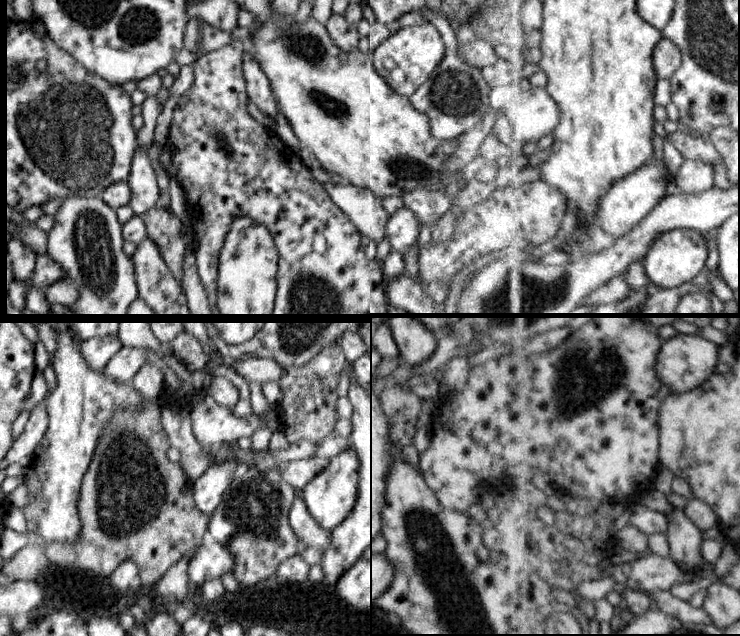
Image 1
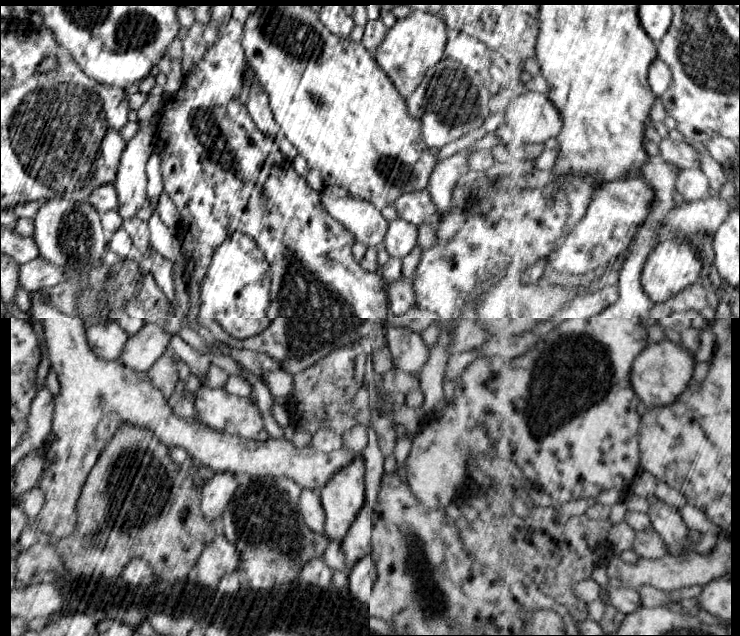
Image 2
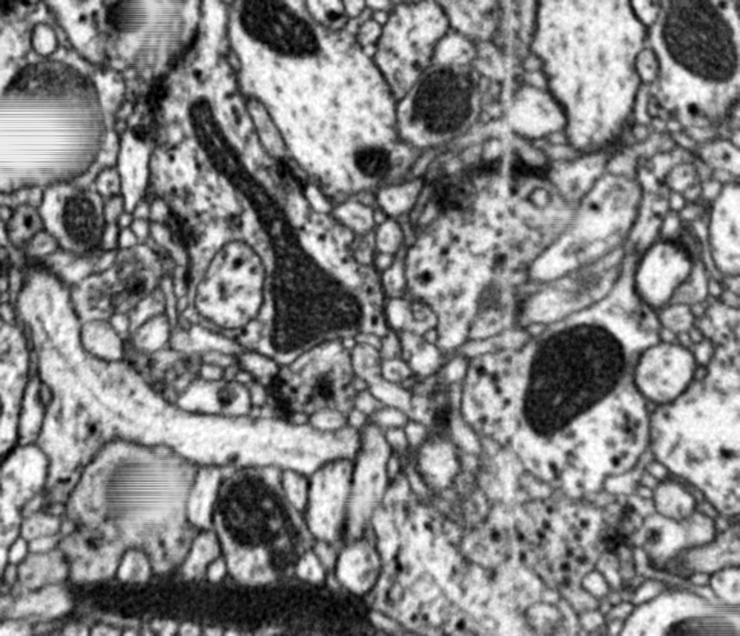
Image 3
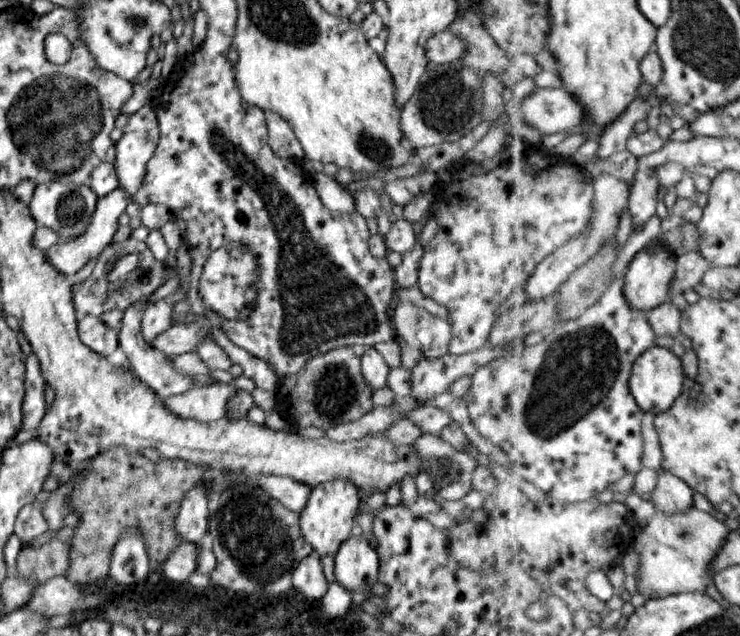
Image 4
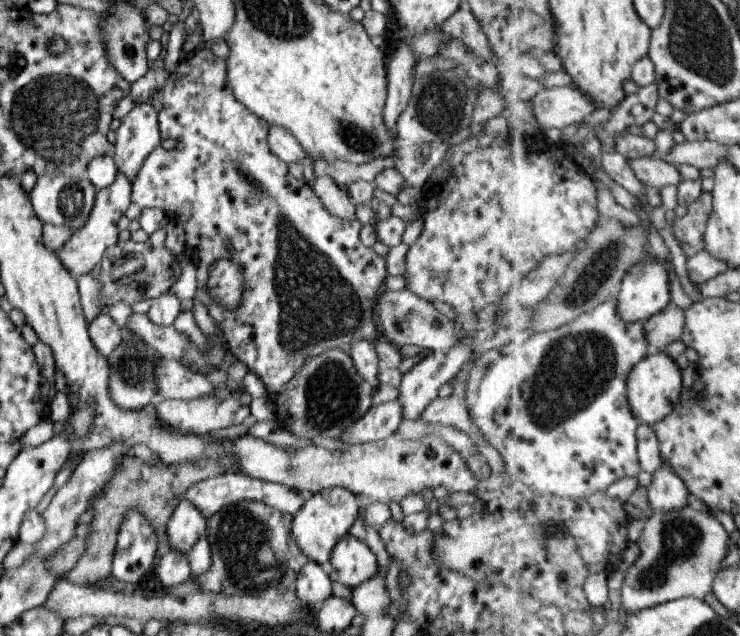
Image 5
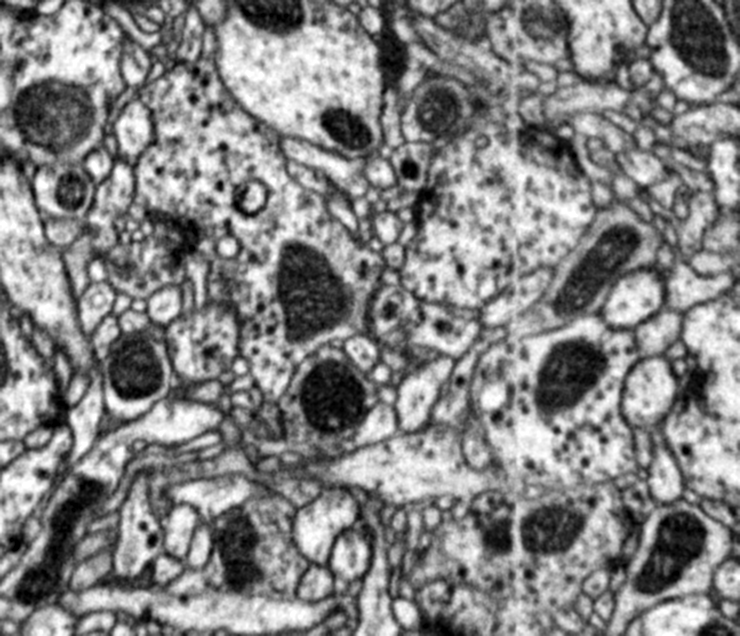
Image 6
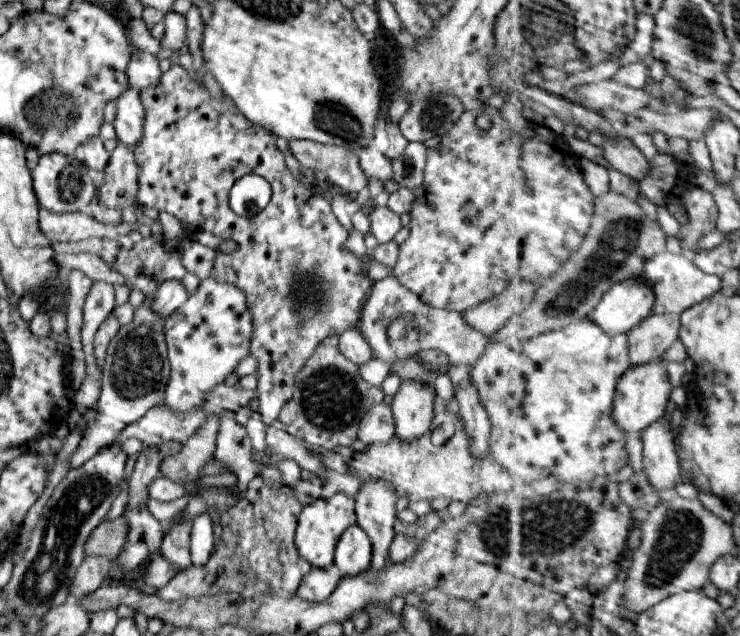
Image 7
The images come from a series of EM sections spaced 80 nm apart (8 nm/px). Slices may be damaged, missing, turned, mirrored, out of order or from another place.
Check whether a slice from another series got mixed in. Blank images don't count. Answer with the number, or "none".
none

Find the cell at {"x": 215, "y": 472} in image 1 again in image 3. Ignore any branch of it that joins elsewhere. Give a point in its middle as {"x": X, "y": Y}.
{"x": 202, "y": 496}

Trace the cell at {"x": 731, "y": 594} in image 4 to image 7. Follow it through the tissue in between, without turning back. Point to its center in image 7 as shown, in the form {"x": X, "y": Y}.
{"x": 730, "y": 574}

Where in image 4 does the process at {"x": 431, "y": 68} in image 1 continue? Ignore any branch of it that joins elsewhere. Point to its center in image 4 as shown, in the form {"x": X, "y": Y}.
{"x": 423, "y": 11}

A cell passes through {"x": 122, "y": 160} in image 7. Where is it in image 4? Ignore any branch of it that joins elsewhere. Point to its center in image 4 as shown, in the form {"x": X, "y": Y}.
{"x": 70, "y": 257}

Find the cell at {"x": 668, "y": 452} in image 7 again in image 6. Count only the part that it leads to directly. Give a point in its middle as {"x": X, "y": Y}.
{"x": 667, "y": 484}

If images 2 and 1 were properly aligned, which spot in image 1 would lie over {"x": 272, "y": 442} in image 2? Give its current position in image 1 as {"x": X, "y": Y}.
{"x": 256, "y": 444}

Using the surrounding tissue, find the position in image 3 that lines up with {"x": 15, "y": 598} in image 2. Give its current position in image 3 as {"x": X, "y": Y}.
{"x": 10, "y": 602}

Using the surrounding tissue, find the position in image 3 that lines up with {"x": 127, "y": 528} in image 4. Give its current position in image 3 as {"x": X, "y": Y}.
{"x": 132, "y": 530}

